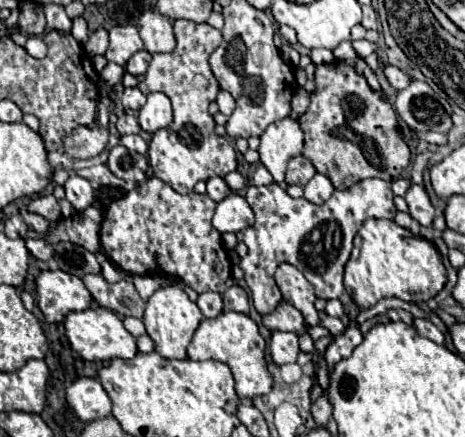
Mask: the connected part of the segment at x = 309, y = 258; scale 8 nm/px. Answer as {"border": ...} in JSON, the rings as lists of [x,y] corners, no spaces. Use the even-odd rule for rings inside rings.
{"border":[[[371,178],[353,184],[349,190],[335,190],[323,204],[311,204],[305,198],[291,198],[279,184],[249,186],[247,202],[255,212],[255,224],[237,234],[237,240],[245,242],[249,254],[239,262],[245,272],[245,282],[253,296],[253,306],[260,314],[268,314],[282,302],[282,294],[274,281],[275,268],[281,262],[293,264],[313,284],[315,296],[323,300],[339,298],[345,292],[343,270],[351,256],[353,238],[367,218],[393,220],[397,208],[393,204],[393,192],[389,184]]]}

